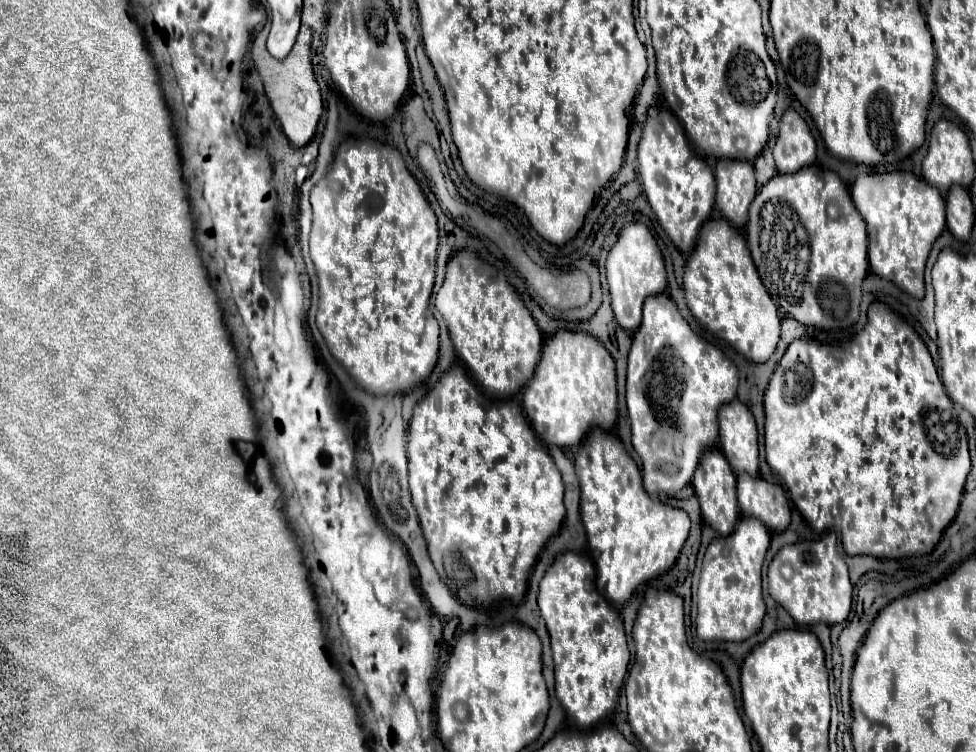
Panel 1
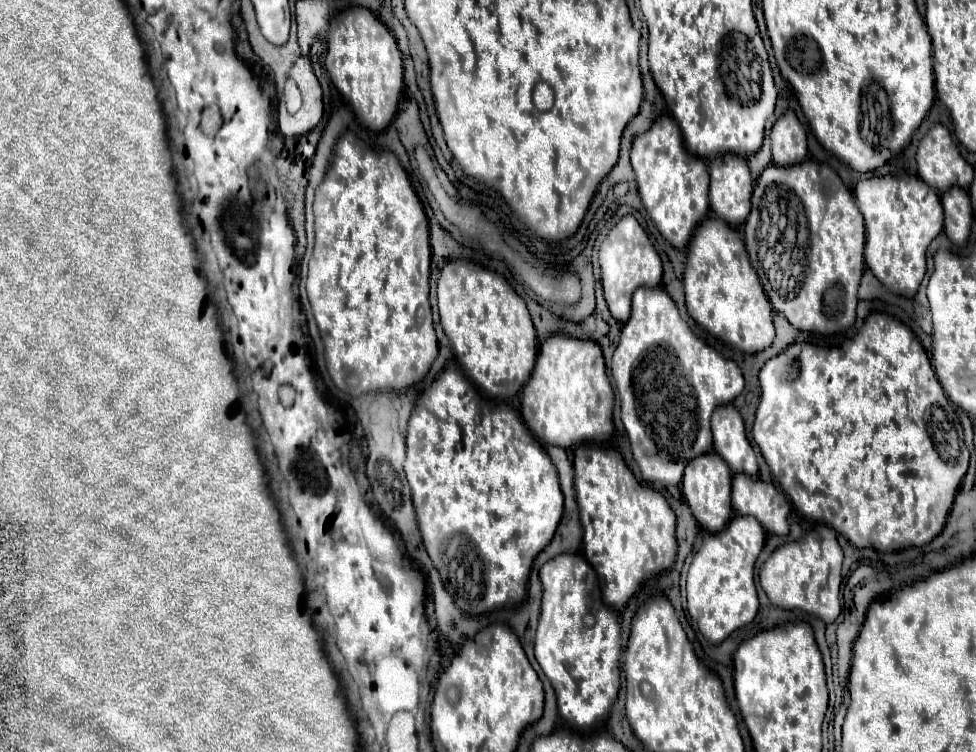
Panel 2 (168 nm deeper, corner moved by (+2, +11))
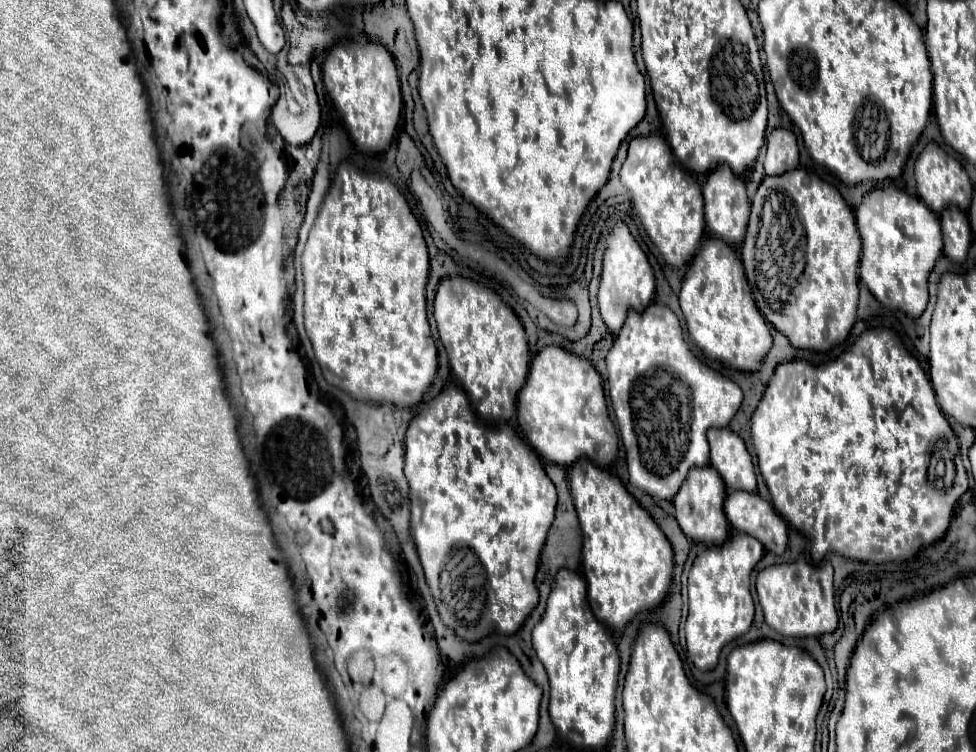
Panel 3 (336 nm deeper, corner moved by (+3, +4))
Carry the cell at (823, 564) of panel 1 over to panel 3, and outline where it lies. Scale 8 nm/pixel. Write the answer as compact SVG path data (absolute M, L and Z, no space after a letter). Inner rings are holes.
M801 555L793 563L781 563L773 567L765 567L757 573L757 597L761 597L761 607L765 613L765 621L771 629L785 637L819 637L823 633L831 633L837 629L839 615L833 603L833 593L823 589L817 569Z

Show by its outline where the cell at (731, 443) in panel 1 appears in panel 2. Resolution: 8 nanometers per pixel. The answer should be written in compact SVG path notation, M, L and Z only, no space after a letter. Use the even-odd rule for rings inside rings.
M728 404L718 406L712 414L712 434L714 434L714 452L730 466L736 474L758 474L756 454L746 438L744 422L740 412Z

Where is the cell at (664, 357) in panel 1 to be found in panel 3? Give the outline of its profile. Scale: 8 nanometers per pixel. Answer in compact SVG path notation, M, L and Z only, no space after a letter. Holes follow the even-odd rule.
M651 303L643 313L629 309L625 325L607 355L607 373L609 397L627 451L631 485L647 491L655 499L673 499L693 465L709 465L707 429L729 425L743 401L739 385L695 357L683 337L677 315L667 305L659 303Z

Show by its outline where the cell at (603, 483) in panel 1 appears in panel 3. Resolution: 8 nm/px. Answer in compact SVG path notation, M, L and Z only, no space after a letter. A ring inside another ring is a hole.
M581 459L581 461L575 461L571 465L571 471L569 471L569 489L571 489L571 495L573 495L573 503L575 503L575 509L577 511L581 533L583 534L583 549L585 547L585 554L582 554L582 566L583 566L583 576L587 579L587 593L589 593L589 605L597 617L597 621L601 621L603 625L611 627L613 631L623 631L623 627L639 613L639 611L645 611L645 609L653 609L657 607L665 595L667 595L667 589L671 585L671 573L673 573L673 547L669 543L669 539L665 537L665 533L657 527L657 523L653 521L653 517L649 515L647 509L643 509L643 505L627 493L627 489L623 487L621 479L617 475L613 475L611 471L607 469L599 469L599 465L595 465L593 461L589 459Z

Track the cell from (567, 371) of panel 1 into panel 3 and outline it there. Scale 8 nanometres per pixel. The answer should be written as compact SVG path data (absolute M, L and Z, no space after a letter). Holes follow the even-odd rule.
M557 345L541 349L533 359L529 379L517 399L517 423L527 445L545 461L569 465L579 457L589 457L599 467L607 467L617 457L619 435L609 419L599 373L591 361Z

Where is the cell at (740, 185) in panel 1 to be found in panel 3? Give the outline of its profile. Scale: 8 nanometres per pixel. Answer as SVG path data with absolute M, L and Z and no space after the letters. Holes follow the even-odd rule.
M719 165L709 173L707 181L703 183L703 197L705 197L707 231L729 245L741 245L749 219L749 199L745 183L729 169L729 165Z

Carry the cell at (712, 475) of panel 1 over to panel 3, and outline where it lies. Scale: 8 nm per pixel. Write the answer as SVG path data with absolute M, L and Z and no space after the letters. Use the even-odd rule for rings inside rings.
M713 465L693 467L685 483L681 485L679 493L673 497L675 517L683 533L697 543L721 545L721 541L725 541L725 537L729 535L729 523L723 511L723 501L725 501L725 483L721 481L721 475L717 473L717 469L713 469Z

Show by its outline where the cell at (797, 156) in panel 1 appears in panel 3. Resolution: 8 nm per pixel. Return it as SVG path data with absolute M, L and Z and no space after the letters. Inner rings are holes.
M775 129L767 141L765 155L765 173L781 175L799 165L799 145L791 129Z

